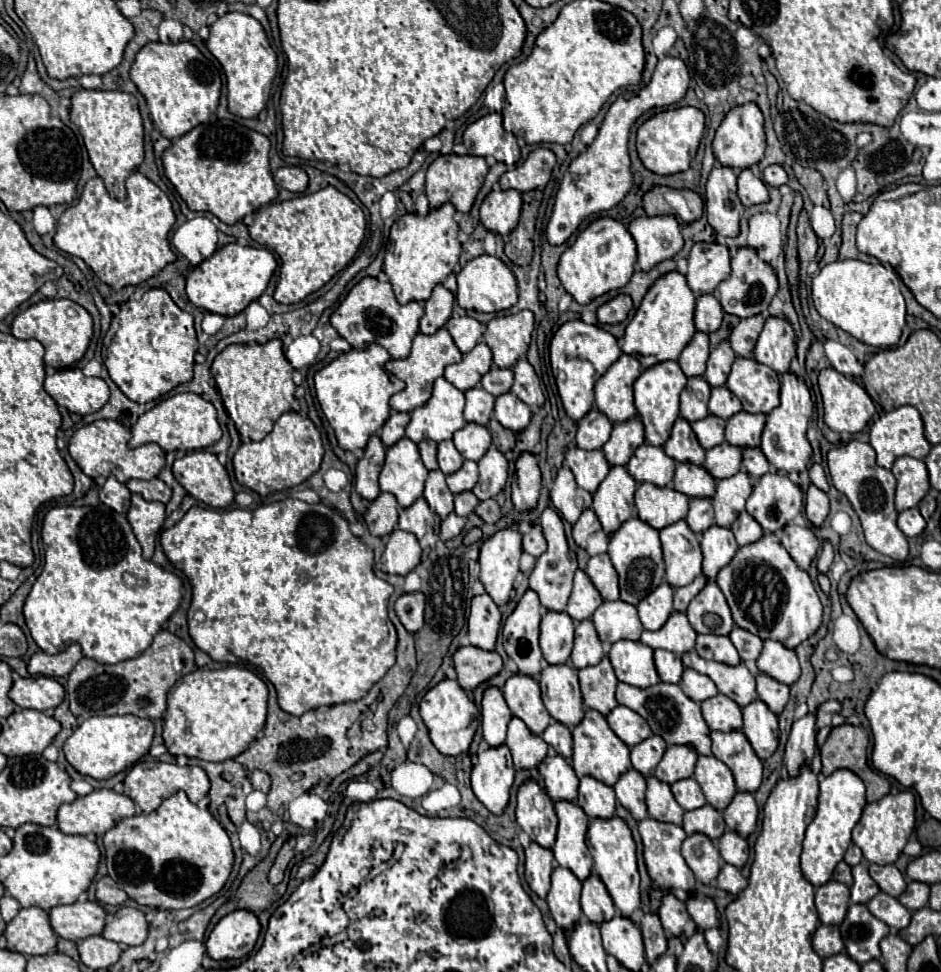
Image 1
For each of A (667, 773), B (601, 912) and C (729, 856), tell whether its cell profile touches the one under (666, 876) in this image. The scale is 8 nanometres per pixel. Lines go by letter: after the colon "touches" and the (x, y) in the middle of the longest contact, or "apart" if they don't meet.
A: apart
B: apart
C: apart

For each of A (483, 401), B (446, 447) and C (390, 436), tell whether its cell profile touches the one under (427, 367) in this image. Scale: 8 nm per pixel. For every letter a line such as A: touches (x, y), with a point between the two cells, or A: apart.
A: apart
B: apart
C: touches (401, 411)

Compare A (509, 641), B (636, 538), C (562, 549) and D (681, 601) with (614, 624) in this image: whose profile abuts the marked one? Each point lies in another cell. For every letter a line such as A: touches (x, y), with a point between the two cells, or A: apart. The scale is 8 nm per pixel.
A: apart
B: touches (627, 602)
C: apart
D: apart

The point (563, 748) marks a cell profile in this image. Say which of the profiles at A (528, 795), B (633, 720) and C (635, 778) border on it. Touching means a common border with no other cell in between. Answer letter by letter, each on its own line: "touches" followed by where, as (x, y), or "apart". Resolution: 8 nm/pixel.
A: apart
B: apart
C: apart

